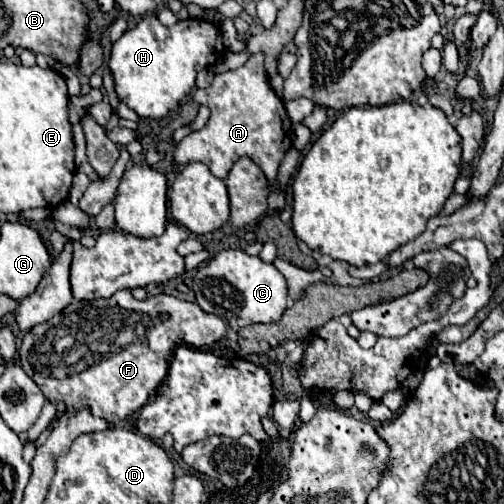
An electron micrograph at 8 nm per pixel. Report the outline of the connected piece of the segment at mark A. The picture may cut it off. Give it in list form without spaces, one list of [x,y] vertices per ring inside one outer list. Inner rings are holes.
[[[250,55],[250,59],[240,69],[216,75],[214,83],[208,89],[198,89],[192,97],[198,103],[206,103],[212,113],[204,129],[190,133],[176,145],[174,163],[188,165],[192,161],[200,161],[208,165],[212,175],[218,175],[218,179],[226,179],[236,159],[248,157],[262,169],[270,189],[274,191],[278,167],[284,153],[292,147],[294,131],[282,99],[270,87],[264,69],[264,55]]]

